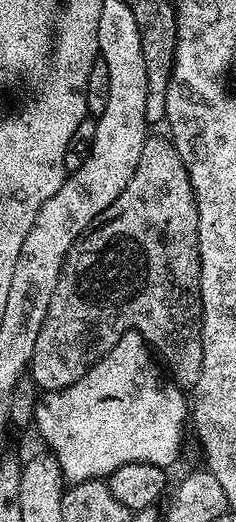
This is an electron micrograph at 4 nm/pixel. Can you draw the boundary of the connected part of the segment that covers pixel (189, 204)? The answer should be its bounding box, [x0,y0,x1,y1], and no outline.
[30,136,202,391]

